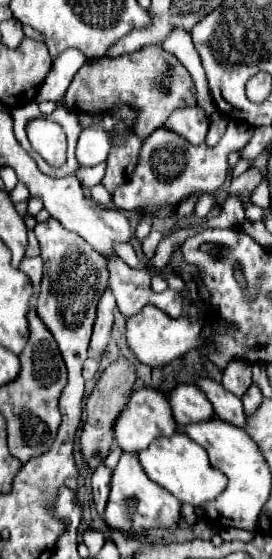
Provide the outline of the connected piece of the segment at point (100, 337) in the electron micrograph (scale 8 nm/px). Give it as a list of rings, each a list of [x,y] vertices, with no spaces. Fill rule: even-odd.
[[[109,287],[109,289],[105,289],[105,293],[101,295],[101,301],[97,305],[97,319],[93,325],[93,337],[91,337],[91,345],[89,345],[93,355],[97,355],[97,357],[107,347],[109,333],[113,327],[113,311],[115,311],[115,297]]]

